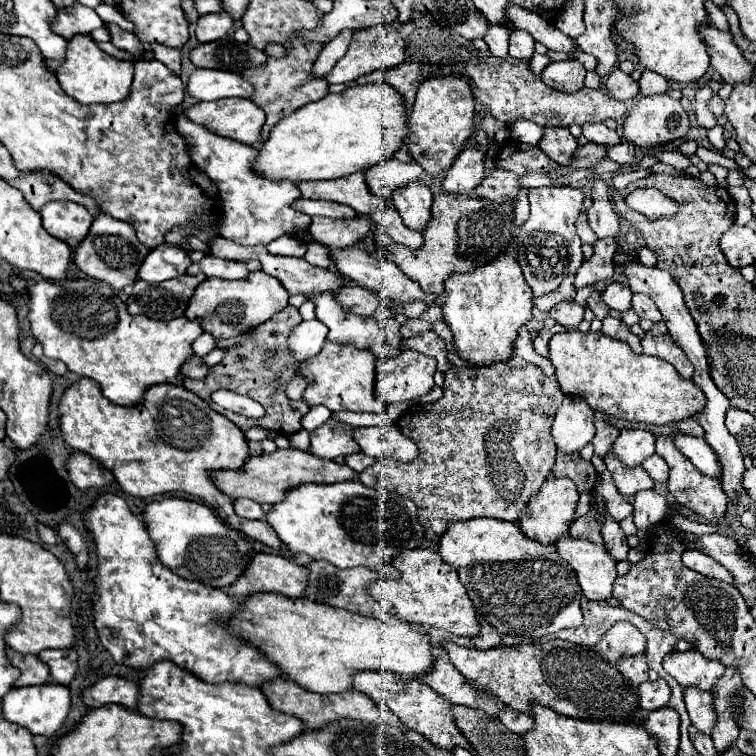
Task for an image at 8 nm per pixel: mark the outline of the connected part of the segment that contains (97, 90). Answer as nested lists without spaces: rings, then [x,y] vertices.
[[[73,36],[67,42],[65,62],[55,72],[61,88],[81,104],[121,102],[129,96],[129,86],[133,82],[133,62],[109,56],[89,36]]]

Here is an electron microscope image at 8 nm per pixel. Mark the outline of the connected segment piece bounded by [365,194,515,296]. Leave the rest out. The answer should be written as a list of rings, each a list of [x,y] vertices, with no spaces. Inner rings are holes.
[[[439,194],[431,206],[431,220],[429,220],[427,228],[423,228],[423,232],[421,232],[423,246],[415,248],[415,250],[395,244],[391,238],[387,238],[385,232],[379,232],[379,228],[375,228],[375,222],[369,216],[365,216],[365,218],[371,222],[369,236],[375,240],[377,248],[379,248],[377,256],[395,262],[411,280],[419,282],[423,292],[441,296],[445,292],[443,280],[447,276],[451,276],[453,272],[475,270],[475,268],[487,264],[489,260],[493,260],[501,250],[505,250],[505,246],[509,244],[509,240],[513,236],[515,224],[513,224],[511,208],[507,204],[501,204],[501,210],[503,212],[499,212],[499,204],[493,204],[483,198]]]

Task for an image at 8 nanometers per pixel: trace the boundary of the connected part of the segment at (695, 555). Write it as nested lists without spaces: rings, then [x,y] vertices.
[[[685,550],[683,556],[681,556],[683,564],[703,576],[709,576],[709,578],[717,578],[717,580],[723,580],[723,582],[733,582],[733,576],[731,572],[727,572],[727,568],[723,568],[717,560],[711,560],[711,556],[699,552],[699,550]]]

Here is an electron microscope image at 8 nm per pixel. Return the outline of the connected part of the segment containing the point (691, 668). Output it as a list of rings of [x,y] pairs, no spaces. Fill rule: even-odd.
[[[697,650],[687,652],[669,652],[663,660],[663,668],[685,688],[697,686],[703,690],[711,690],[715,680],[723,676],[725,666],[717,660],[703,658]]]

